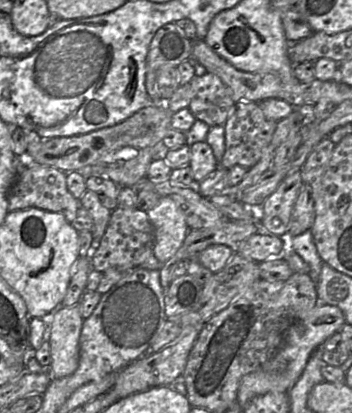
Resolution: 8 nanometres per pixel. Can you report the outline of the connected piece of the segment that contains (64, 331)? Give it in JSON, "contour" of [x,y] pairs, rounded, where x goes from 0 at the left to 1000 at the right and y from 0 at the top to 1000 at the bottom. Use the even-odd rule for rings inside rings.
{"contour":[[[230,724],[205,743],[162,751],[151,765],[139,804],[148,874],[136,896],[153,918],[207,906],[224,886],[224,823],[239,777],[227,738]]]}

